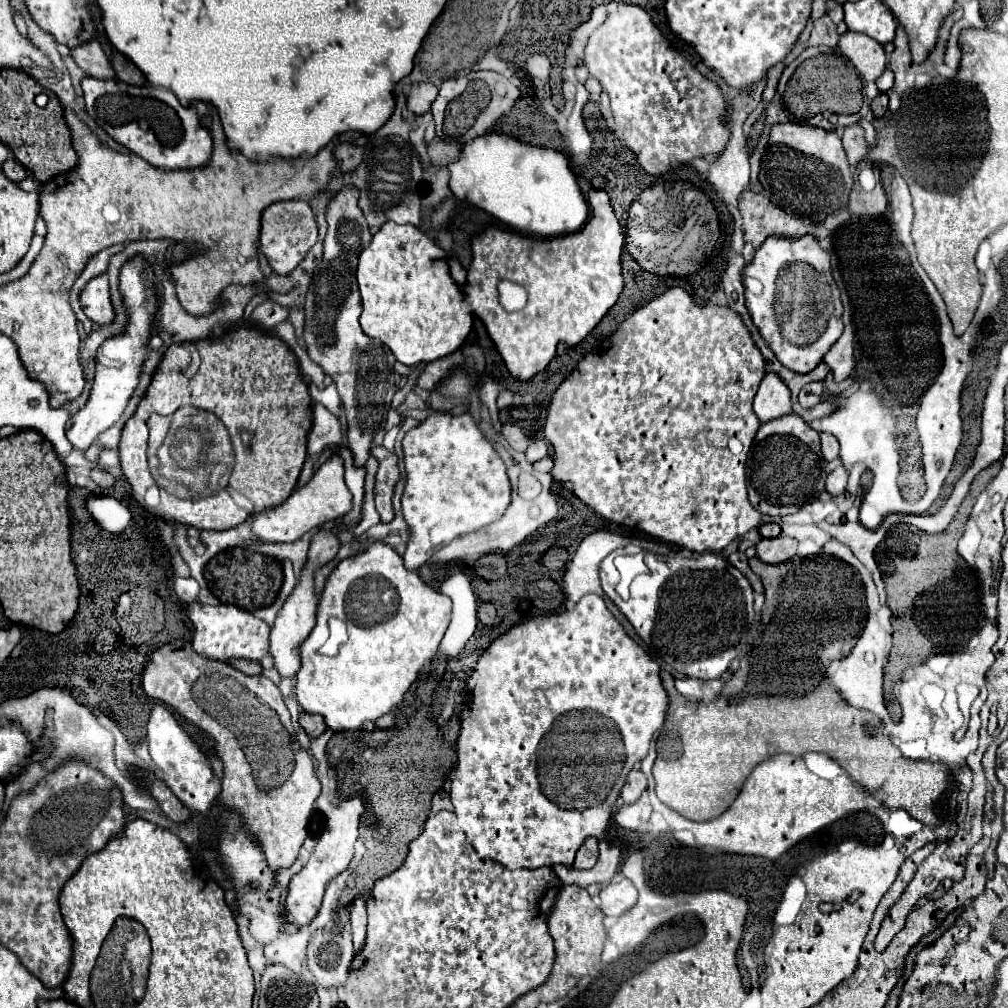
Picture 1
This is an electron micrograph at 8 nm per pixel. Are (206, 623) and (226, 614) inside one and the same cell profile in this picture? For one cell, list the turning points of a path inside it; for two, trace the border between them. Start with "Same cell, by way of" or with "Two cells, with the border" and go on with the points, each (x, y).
Same cell, by way of (219, 624)

